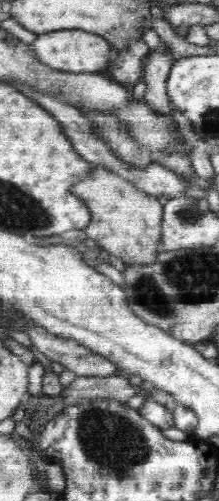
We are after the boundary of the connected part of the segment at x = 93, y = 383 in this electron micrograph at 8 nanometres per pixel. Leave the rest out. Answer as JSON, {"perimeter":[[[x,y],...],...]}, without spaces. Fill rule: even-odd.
{"perimeter":[[[125,373],[107,377],[77,377],[59,396],[64,397],[65,406],[82,400],[115,400],[125,403],[131,396],[137,396],[139,388],[133,386]]]}

